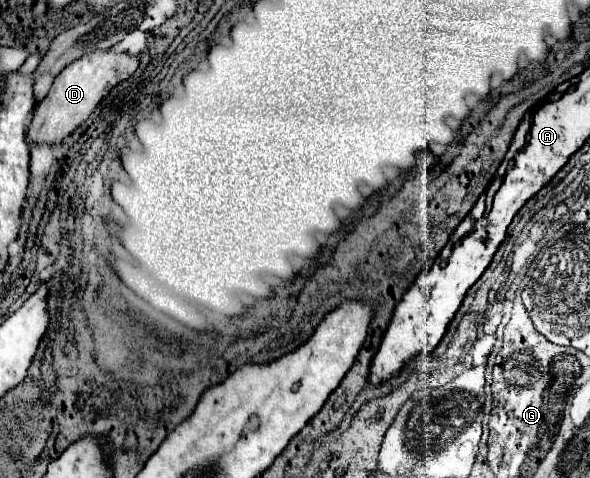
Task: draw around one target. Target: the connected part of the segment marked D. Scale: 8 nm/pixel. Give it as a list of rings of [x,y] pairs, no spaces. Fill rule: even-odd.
[[[93,51],[73,61],[55,77],[47,97],[41,103],[37,103],[33,119],[27,129],[27,137],[37,145],[61,143],[65,137],[69,137],[77,127],[81,127],[87,121],[87,117],[95,111],[101,99],[109,95],[113,87],[117,87],[121,81],[135,73],[137,65],[139,65],[137,57],[111,51]]]

